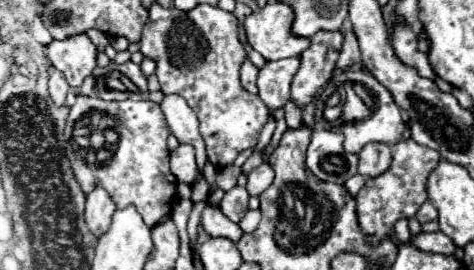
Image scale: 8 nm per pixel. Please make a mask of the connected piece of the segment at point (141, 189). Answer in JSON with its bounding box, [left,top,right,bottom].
[66,94,198,226]

